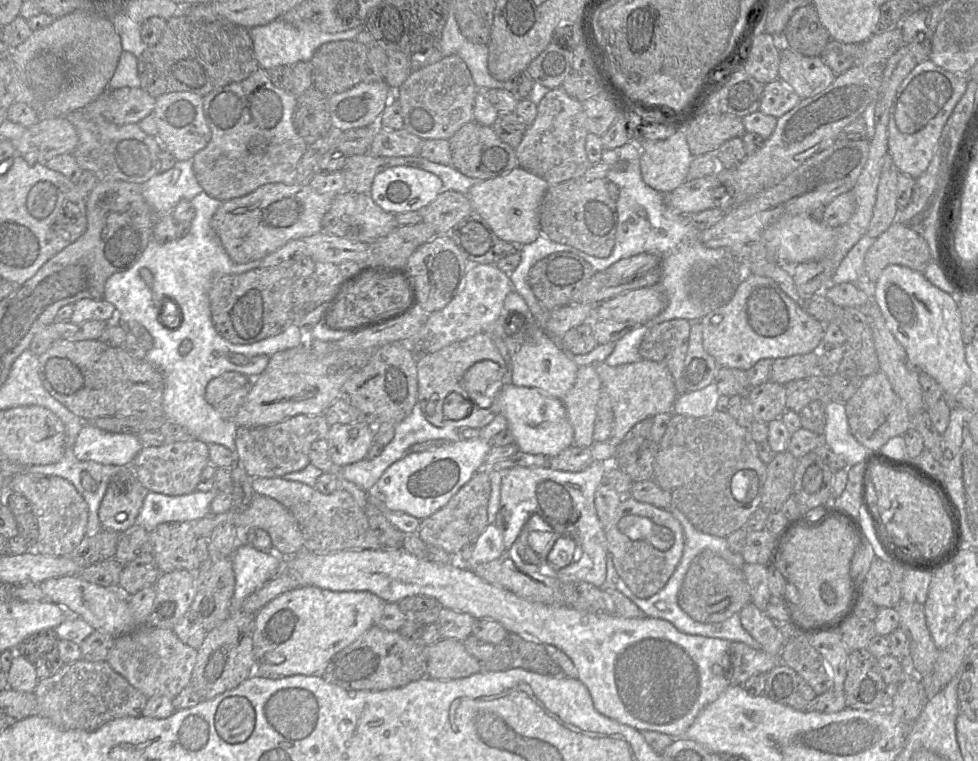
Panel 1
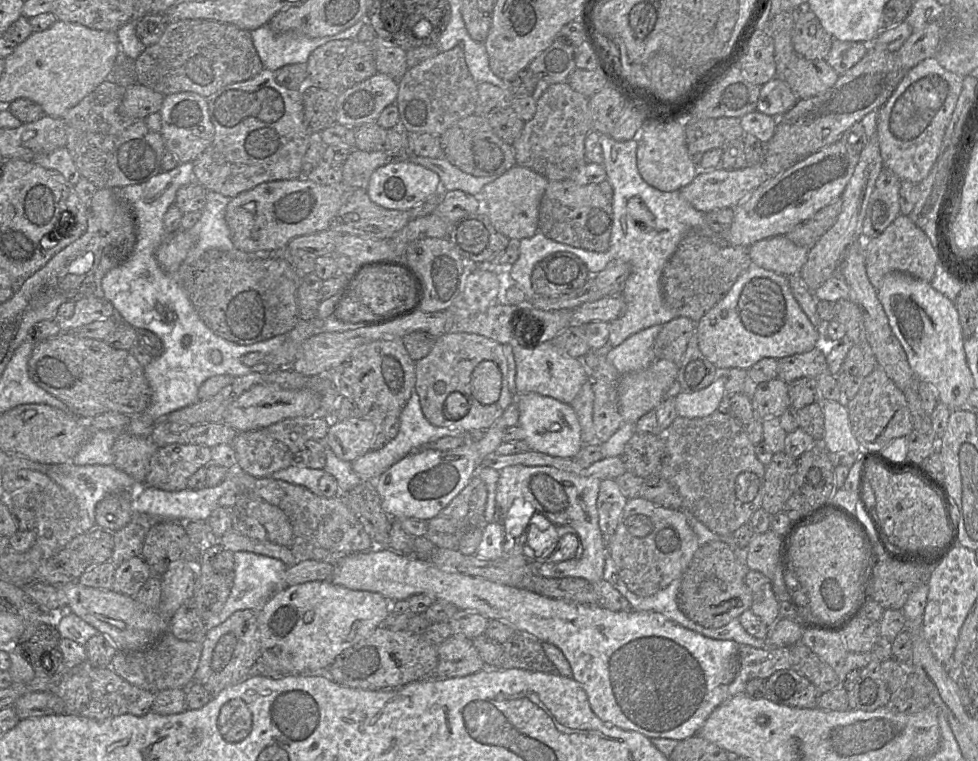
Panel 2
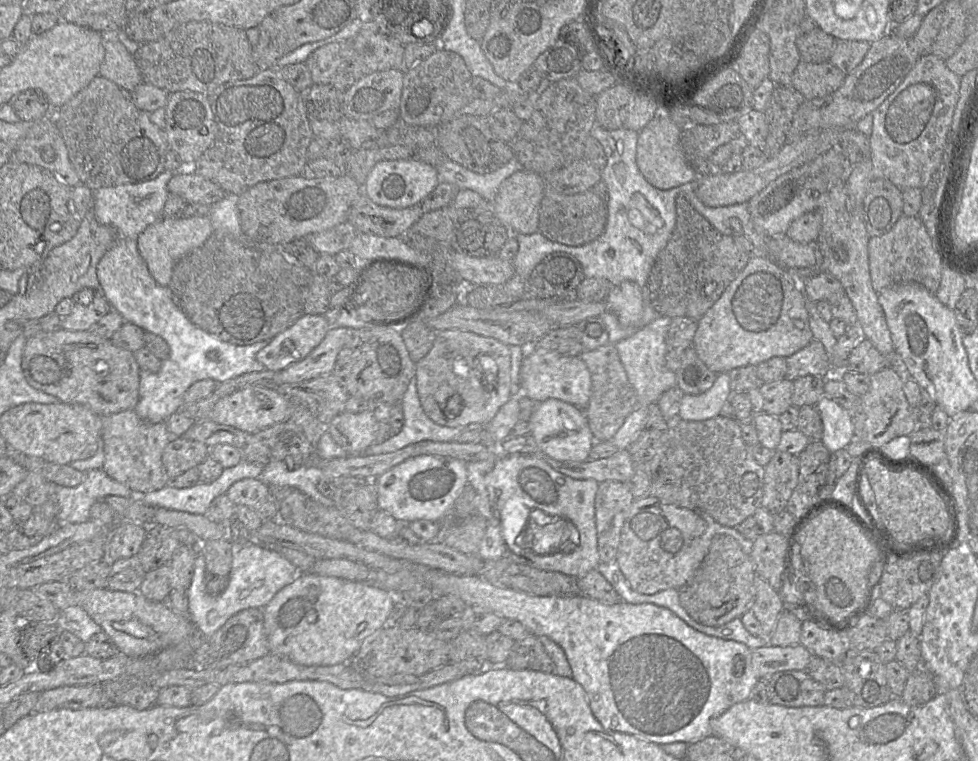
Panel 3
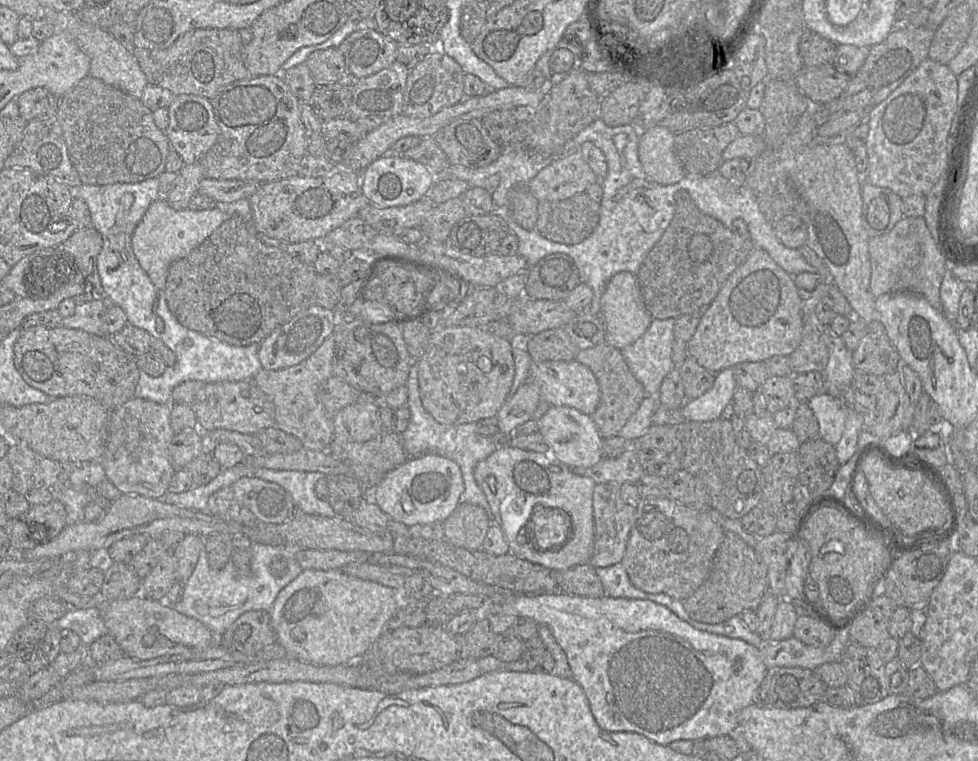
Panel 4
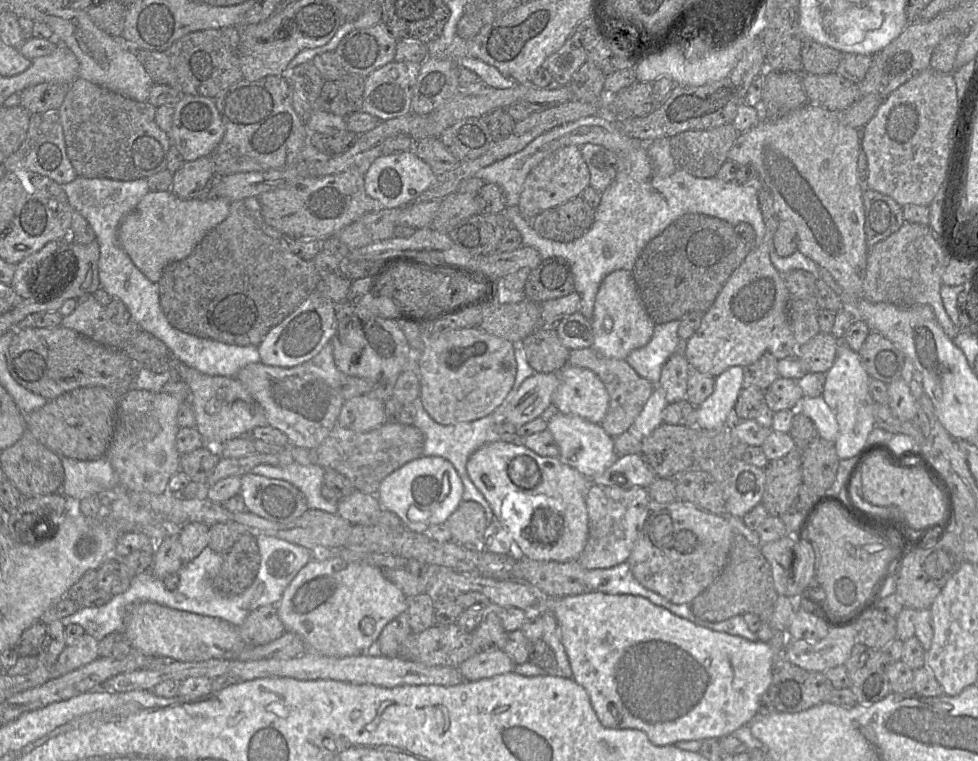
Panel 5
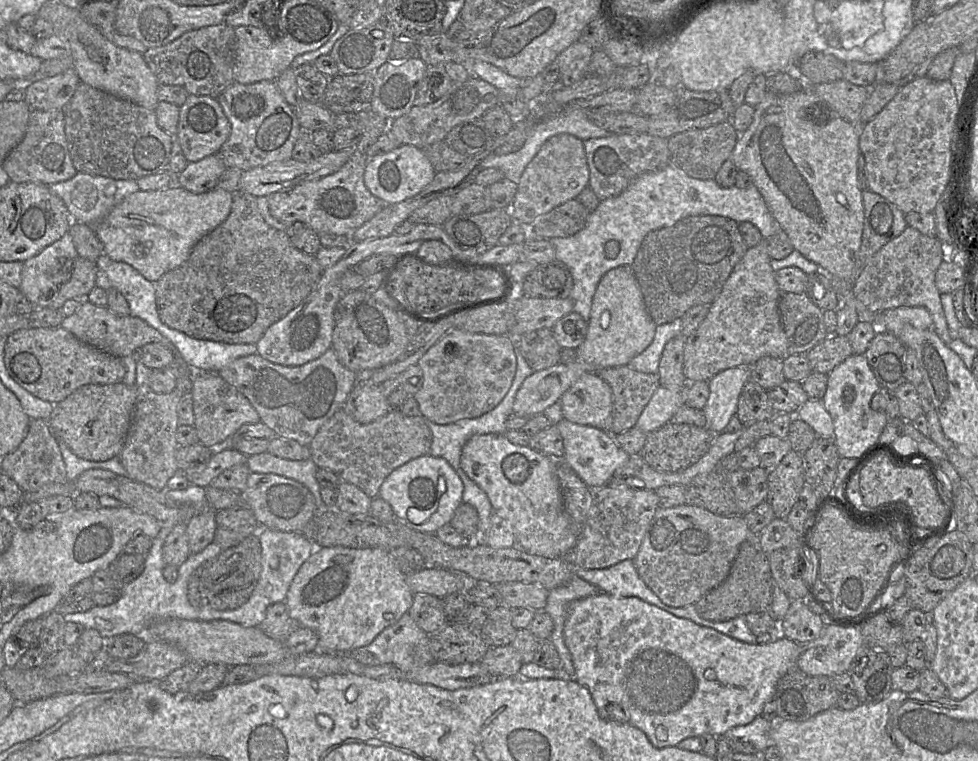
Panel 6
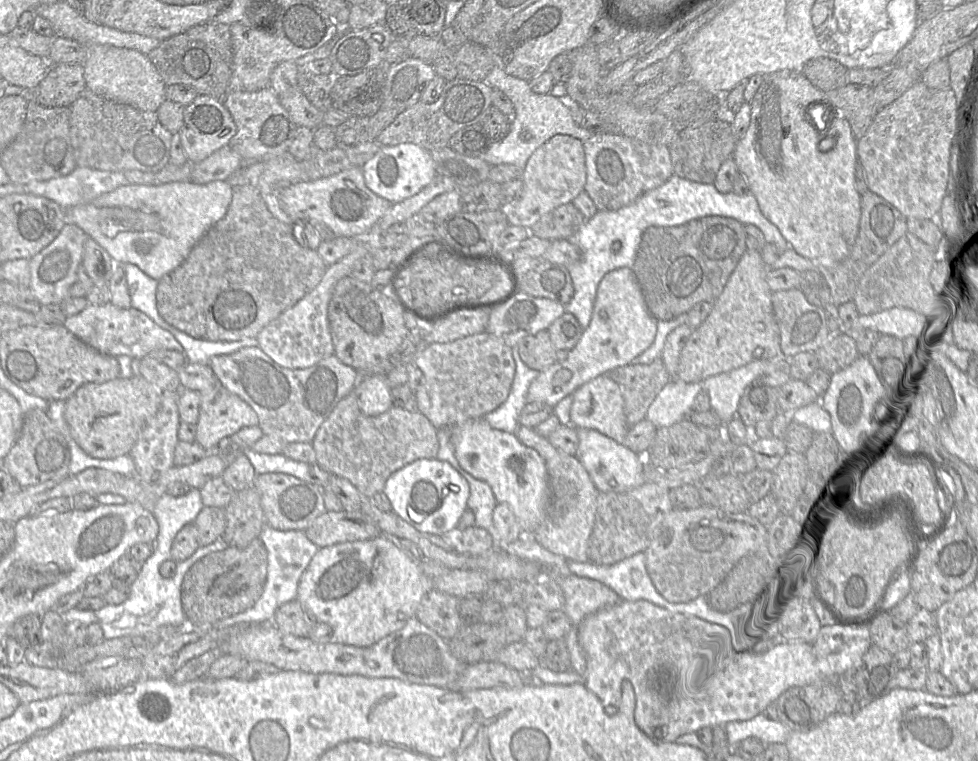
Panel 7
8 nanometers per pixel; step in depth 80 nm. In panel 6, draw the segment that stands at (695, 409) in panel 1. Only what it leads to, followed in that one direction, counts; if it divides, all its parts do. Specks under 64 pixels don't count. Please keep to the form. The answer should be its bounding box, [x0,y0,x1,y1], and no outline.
[702,365,752,434]

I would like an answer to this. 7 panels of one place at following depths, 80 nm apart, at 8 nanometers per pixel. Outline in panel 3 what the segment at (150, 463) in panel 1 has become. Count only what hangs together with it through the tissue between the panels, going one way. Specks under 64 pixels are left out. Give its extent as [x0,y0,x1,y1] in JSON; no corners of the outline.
[162,436,210,480]

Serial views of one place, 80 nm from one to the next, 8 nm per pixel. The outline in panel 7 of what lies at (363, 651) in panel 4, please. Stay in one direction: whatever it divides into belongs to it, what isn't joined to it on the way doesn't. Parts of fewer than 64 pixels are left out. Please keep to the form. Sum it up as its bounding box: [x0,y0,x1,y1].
[296,535,433,647]

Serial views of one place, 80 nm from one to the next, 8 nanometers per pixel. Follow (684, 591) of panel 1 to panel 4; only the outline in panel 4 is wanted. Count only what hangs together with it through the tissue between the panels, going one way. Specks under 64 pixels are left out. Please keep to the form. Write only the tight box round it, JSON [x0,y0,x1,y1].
[680,532,767,624]

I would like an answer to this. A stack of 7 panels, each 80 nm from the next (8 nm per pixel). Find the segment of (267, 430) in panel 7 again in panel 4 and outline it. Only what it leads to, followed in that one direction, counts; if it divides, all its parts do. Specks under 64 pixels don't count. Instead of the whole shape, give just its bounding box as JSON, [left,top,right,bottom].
[253,333,335,451]

